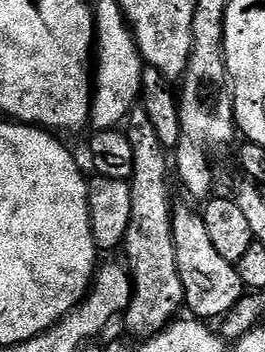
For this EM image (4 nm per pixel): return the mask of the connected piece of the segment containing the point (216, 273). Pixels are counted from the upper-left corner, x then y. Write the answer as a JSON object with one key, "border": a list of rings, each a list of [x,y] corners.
{"border":[[[179,205],[174,207],[173,244],[177,248],[177,272],[181,272],[186,309],[191,309],[195,313],[192,315],[199,320],[219,320],[232,313],[238,307],[235,305],[238,304],[239,297],[245,294],[245,288],[233,263],[225,260],[213,249],[202,213],[198,209],[190,210],[187,206]]]}

